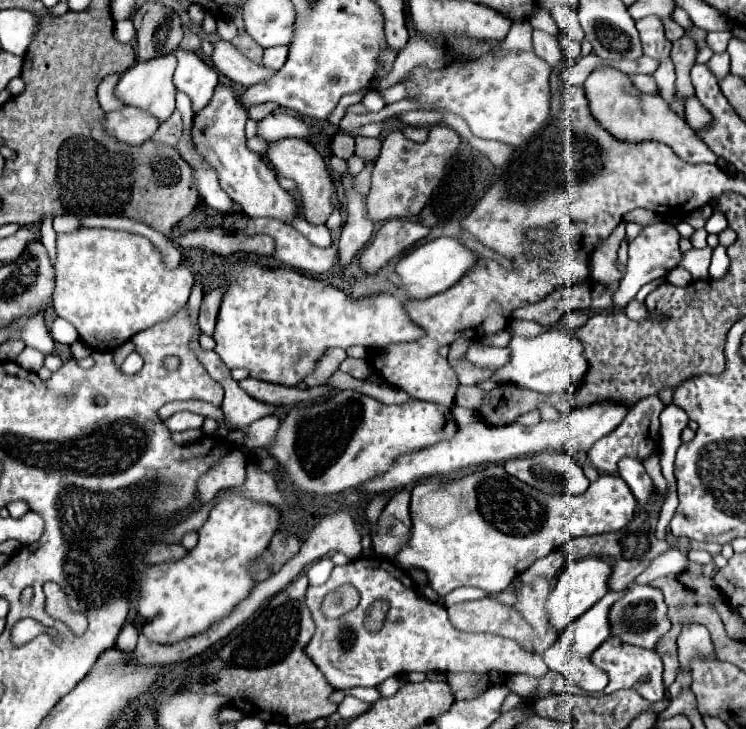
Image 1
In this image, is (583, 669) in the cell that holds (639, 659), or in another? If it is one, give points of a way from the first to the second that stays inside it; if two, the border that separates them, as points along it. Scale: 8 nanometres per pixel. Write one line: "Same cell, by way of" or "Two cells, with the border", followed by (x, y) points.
Two cells, with the border (598, 694), (607, 687), (609, 679), (606, 672), (603, 672), (591, 662), (591, 654), (612, 635)

